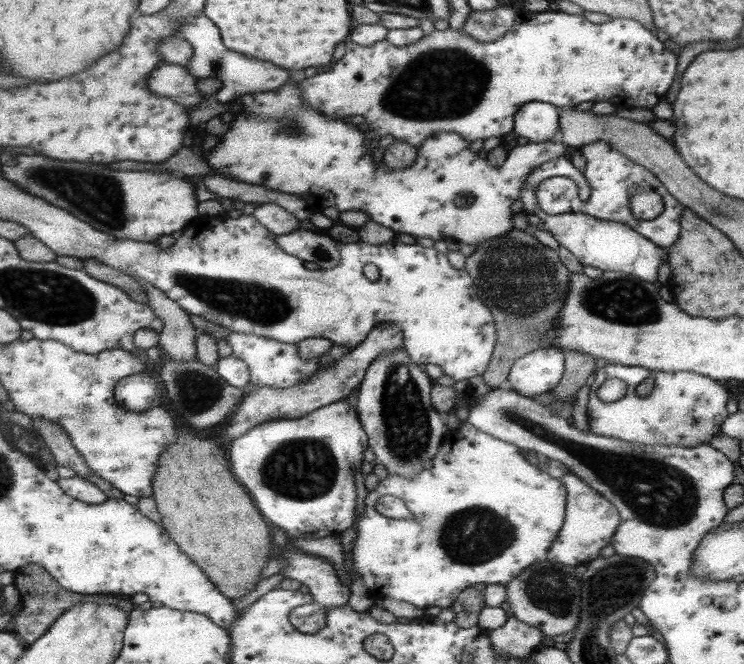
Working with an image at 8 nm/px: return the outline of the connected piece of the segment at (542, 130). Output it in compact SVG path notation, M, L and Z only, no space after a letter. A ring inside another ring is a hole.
M545 102L526 103L516 114L514 132L519 134L520 137L528 138L530 143L548 142L548 140L552 140L558 134L560 112L560 108Z

